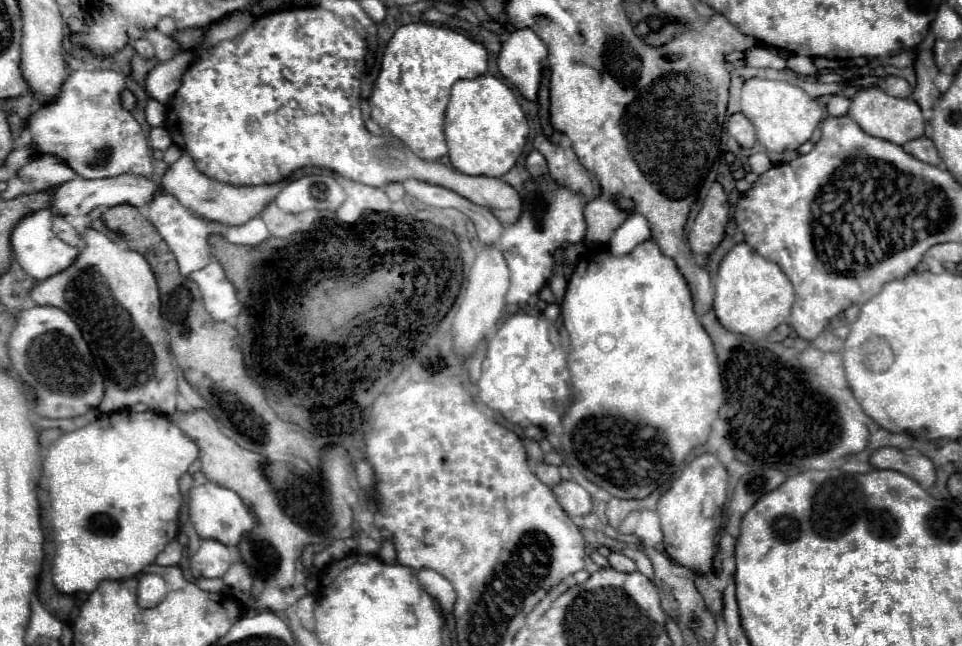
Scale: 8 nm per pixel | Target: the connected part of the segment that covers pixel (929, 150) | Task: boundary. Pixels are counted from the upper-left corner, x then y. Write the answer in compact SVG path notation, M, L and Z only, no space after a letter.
M921 137L921 139L913 139L909 143L903 145L903 151L907 151L909 155L913 155L919 161L925 161L929 165L941 165L941 157L933 145L931 139Z

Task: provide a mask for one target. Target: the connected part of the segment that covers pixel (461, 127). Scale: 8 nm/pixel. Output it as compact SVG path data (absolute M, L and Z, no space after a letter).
M485 71L475 79L457 81L445 115L445 139L451 165L465 175L503 177L521 157L529 137L525 113L511 87Z

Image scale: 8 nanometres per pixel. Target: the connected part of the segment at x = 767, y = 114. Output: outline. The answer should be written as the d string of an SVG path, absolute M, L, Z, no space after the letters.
M747 79L741 89L741 113L753 123L757 141L773 153L787 149L797 149L809 141L811 133L823 119L823 107L817 99L807 95L801 87L787 81L769 81L769 79Z

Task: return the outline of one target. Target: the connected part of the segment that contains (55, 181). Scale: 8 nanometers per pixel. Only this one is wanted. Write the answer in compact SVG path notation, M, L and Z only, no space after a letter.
M44 155L44 158L39 157L30 161L19 169L17 175L31 181L35 189L51 189L71 180L73 170L66 163L53 163L49 157L53 156Z

